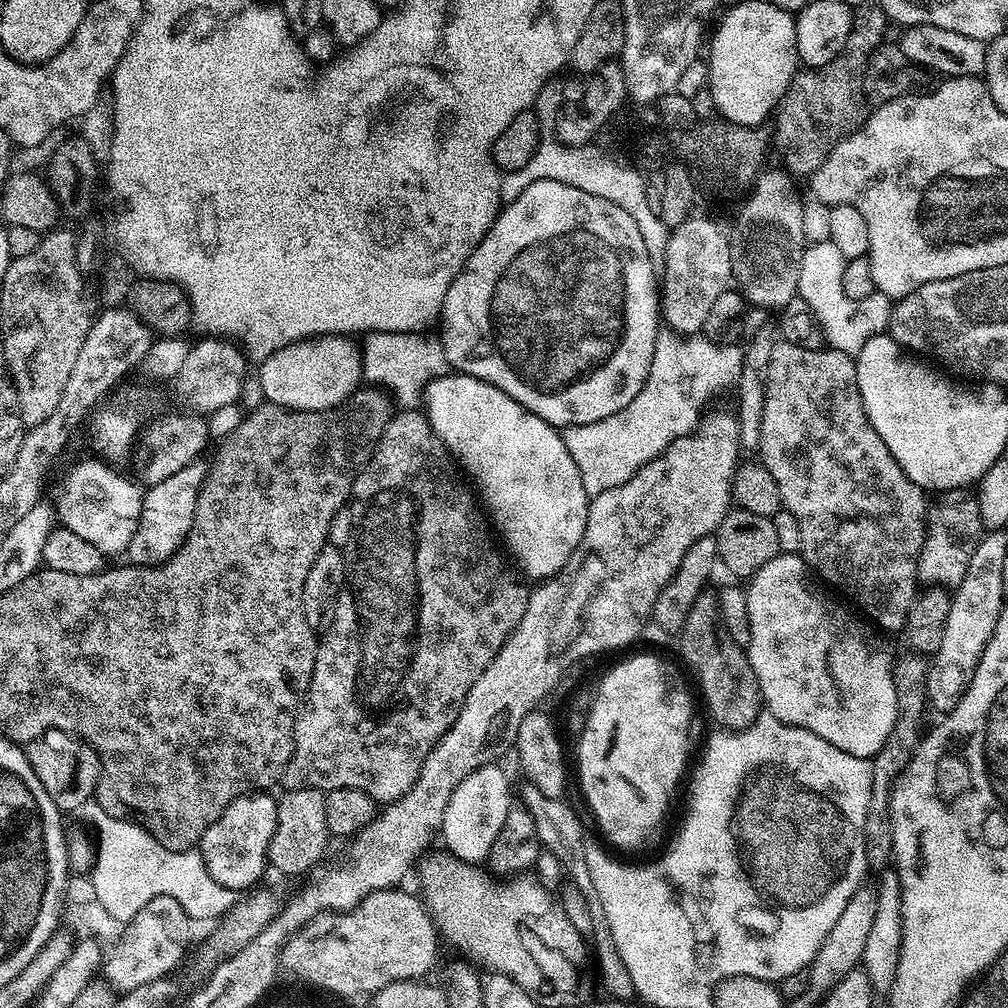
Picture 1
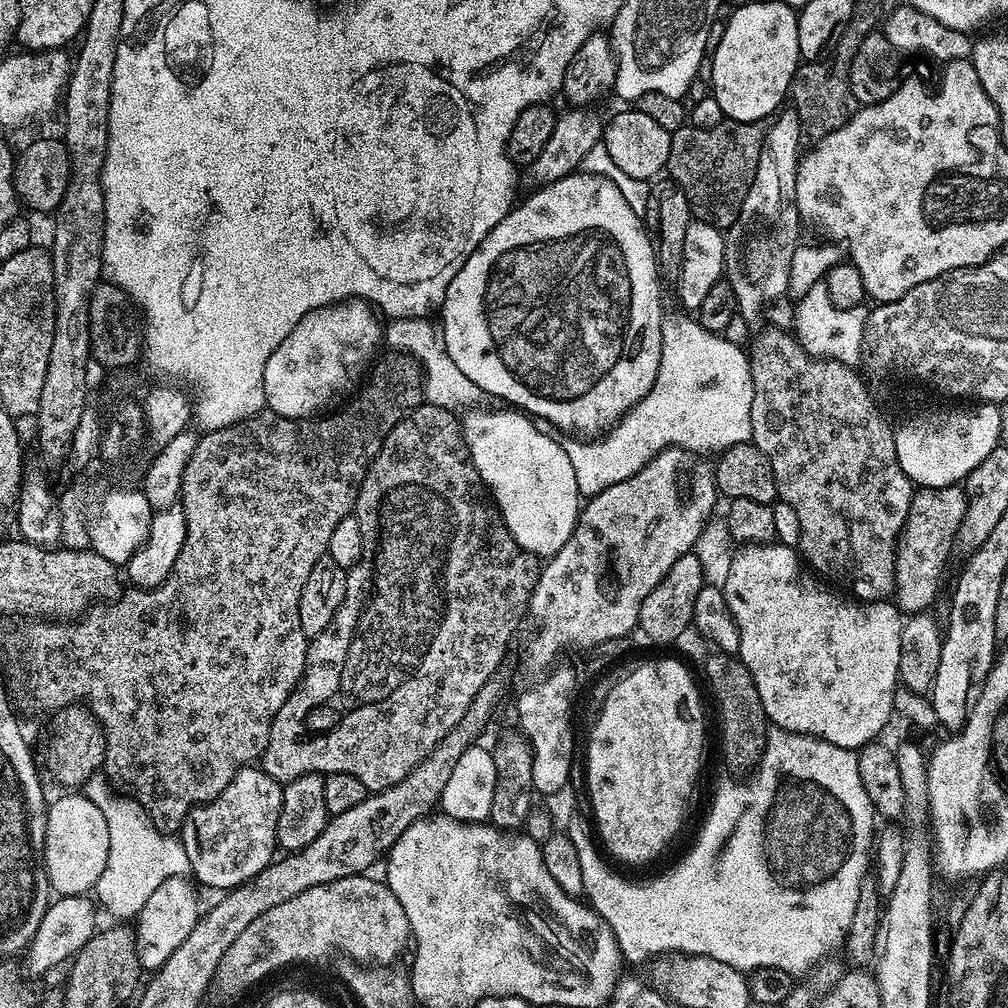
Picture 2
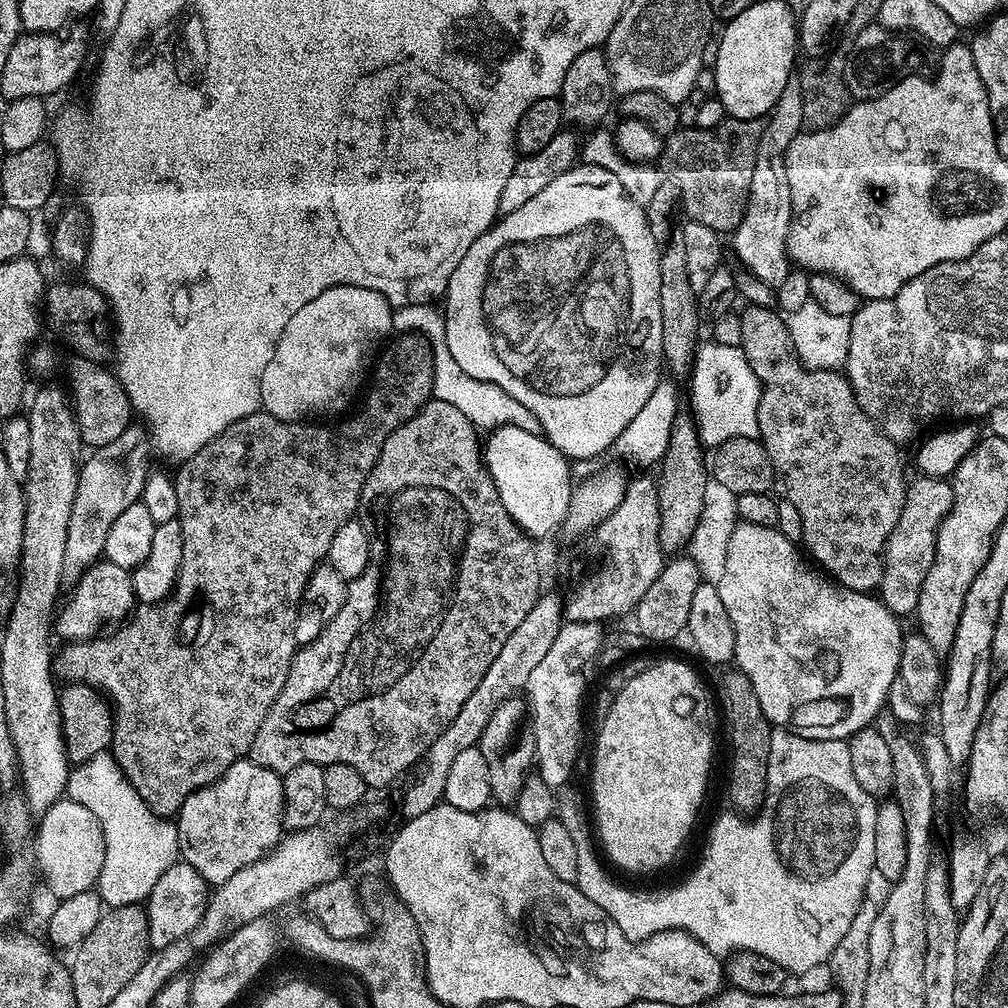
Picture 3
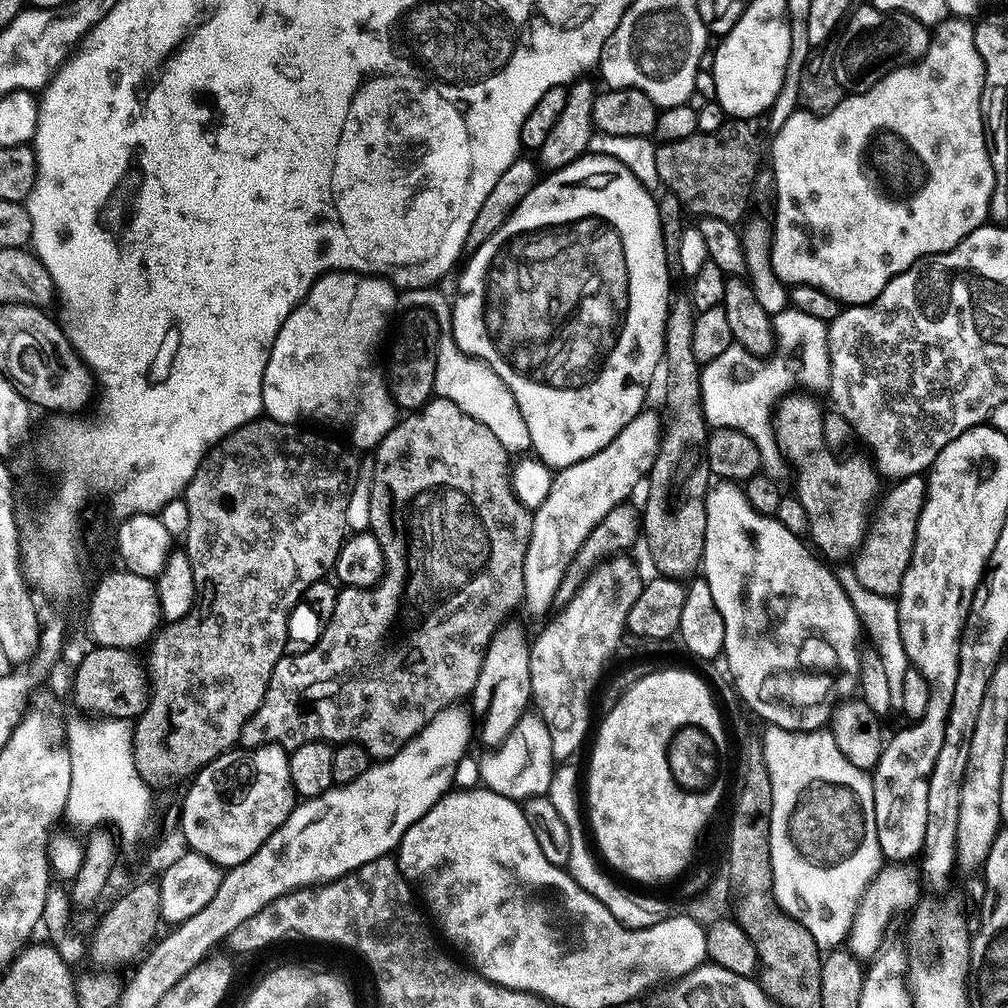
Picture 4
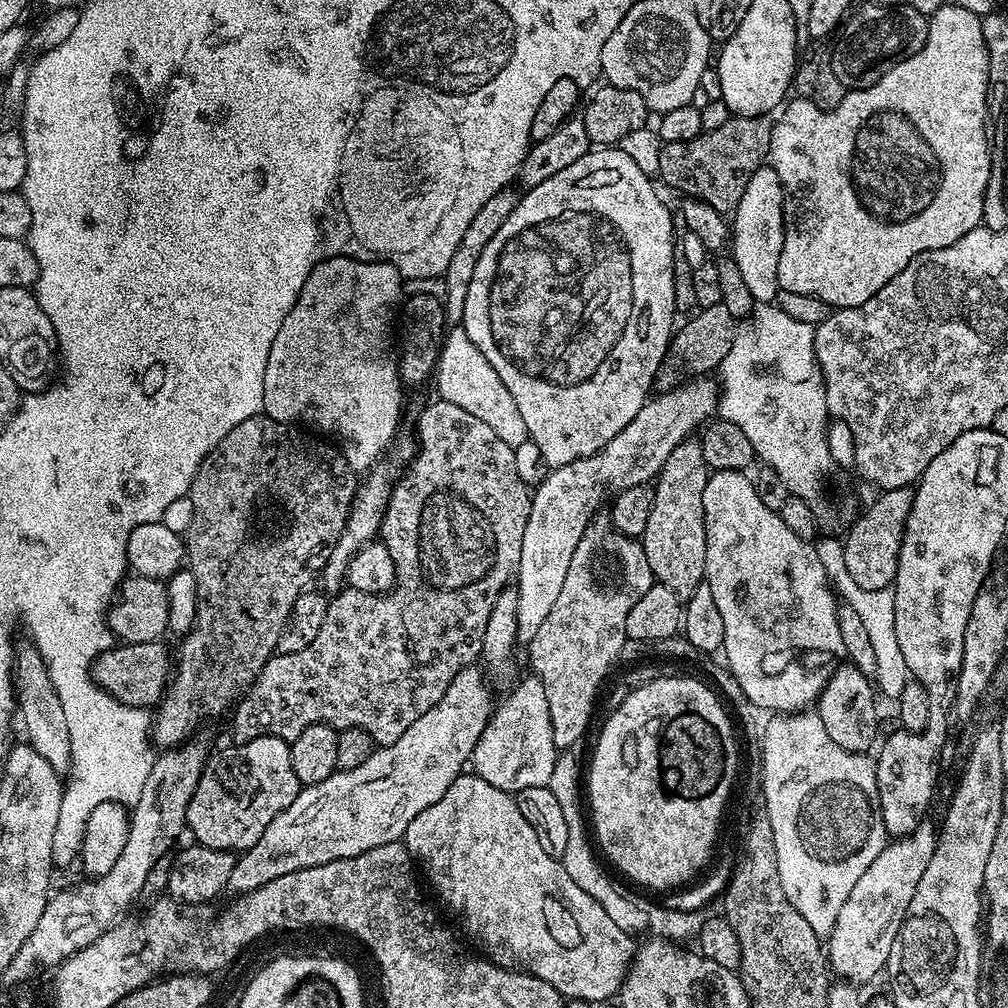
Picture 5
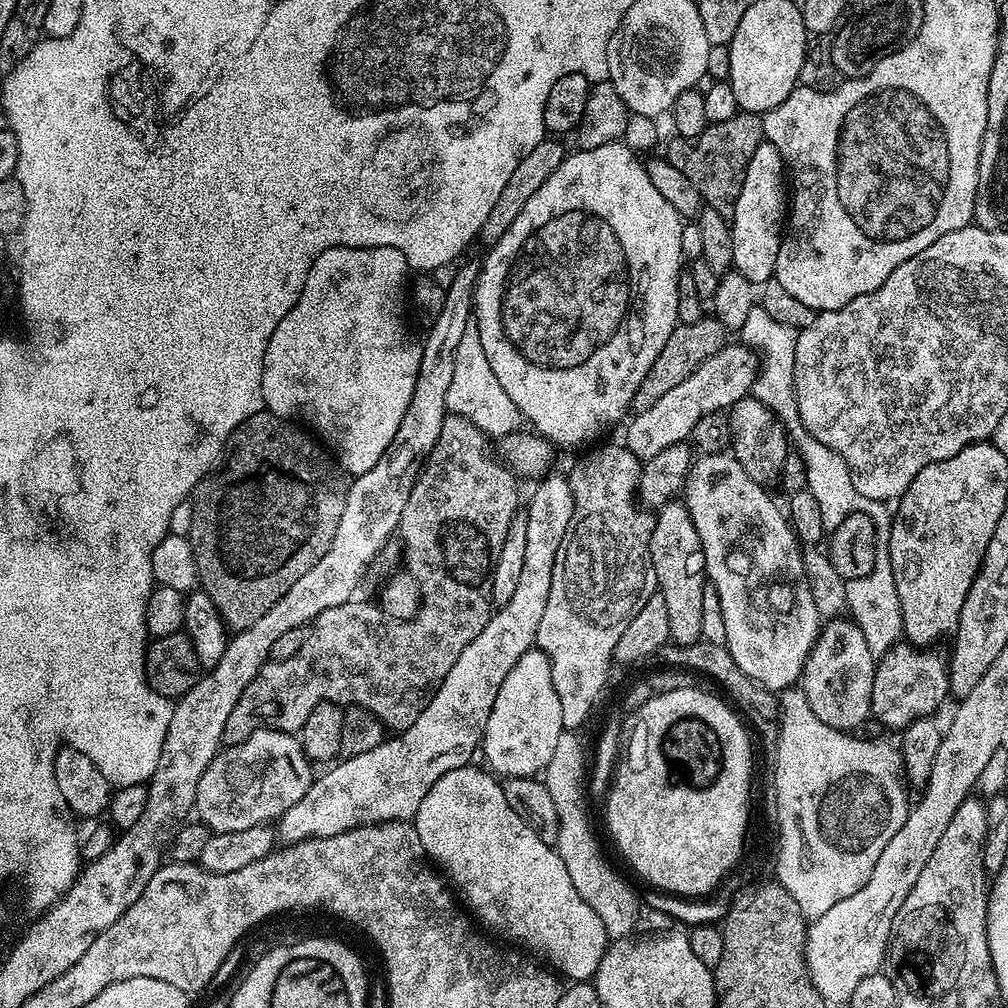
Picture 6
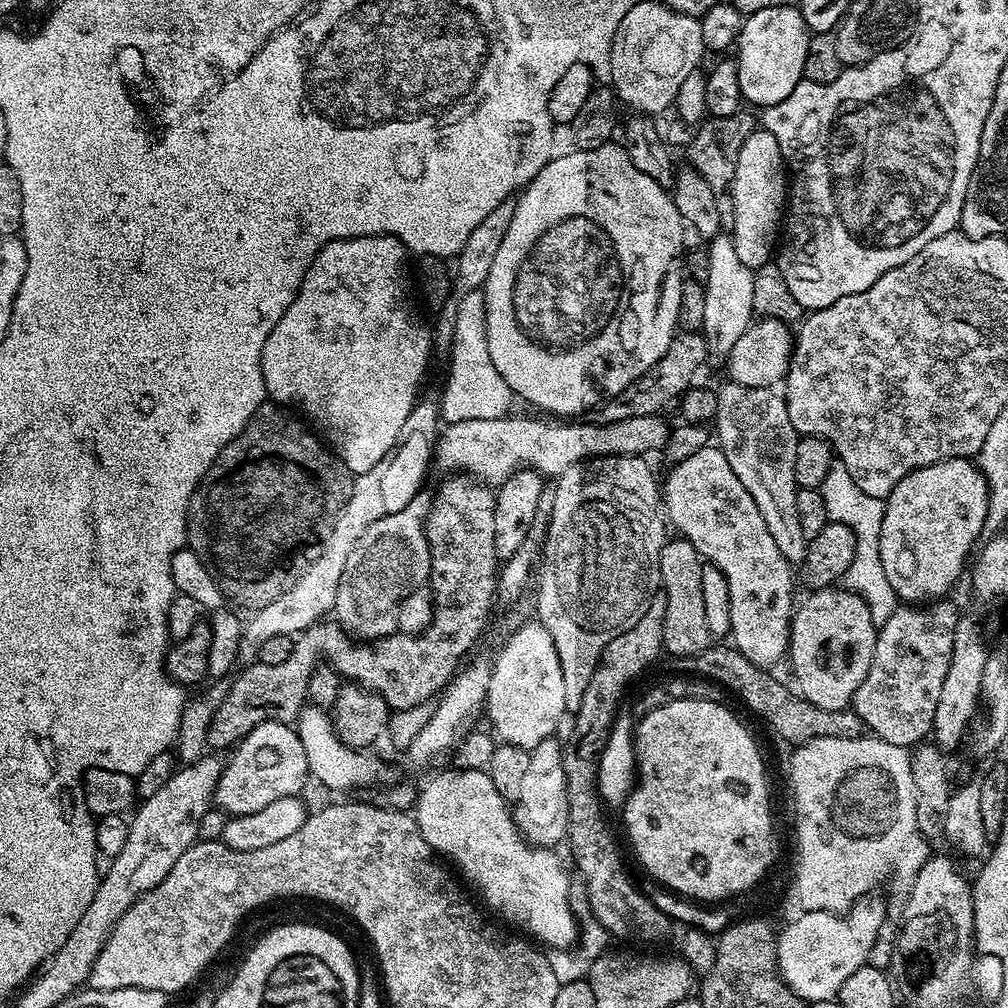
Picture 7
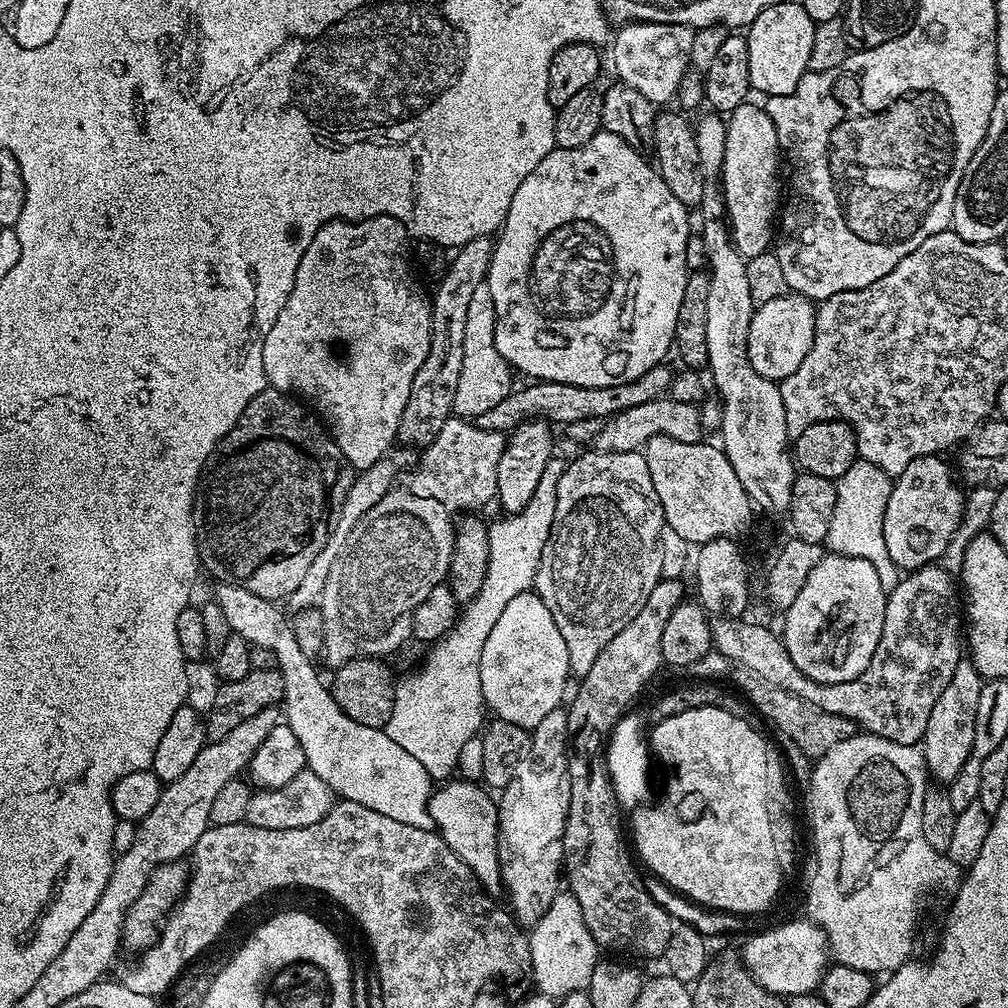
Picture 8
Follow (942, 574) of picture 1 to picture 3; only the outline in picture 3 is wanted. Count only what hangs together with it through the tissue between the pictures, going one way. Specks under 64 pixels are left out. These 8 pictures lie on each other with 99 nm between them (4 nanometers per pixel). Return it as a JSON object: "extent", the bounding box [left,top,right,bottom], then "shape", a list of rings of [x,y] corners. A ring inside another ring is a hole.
{"extent":[878,474,952,618],"shape":[[[923,474],[917,477],[913,484],[911,481],[907,485],[902,514],[884,547],[878,589],[879,599],[900,618],[911,617],[915,613],[926,565],[936,547],[936,530],[944,521],[944,515],[952,508],[952,486],[947,479]]]}

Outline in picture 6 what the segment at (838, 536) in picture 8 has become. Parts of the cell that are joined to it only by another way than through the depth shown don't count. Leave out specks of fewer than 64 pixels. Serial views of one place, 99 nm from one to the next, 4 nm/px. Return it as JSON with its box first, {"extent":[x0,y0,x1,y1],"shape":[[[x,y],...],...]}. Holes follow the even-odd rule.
{"extent":[794,434,904,656],"shape":[[[807,434],[795,437],[794,448],[806,466],[808,479],[807,491],[814,494],[818,506],[822,506],[822,522],[829,529],[836,528],[850,514],[861,512],[870,517],[876,527],[876,551],[880,553],[874,558],[874,570],[866,574],[866,578],[849,580],[846,584],[848,599],[847,615],[862,630],[862,638],[866,638],[866,646],[870,646],[873,656],[884,656],[896,644],[901,643],[904,636],[902,622],[902,606],[898,598],[898,586],[894,586],[894,570],[890,558],[884,554],[888,551],[888,540],[892,536],[893,513],[888,512],[889,505],[879,500],[871,500],[858,490],[854,490],[854,482],[850,478],[850,470],[844,459],[834,450],[830,450],[822,442]]]}

